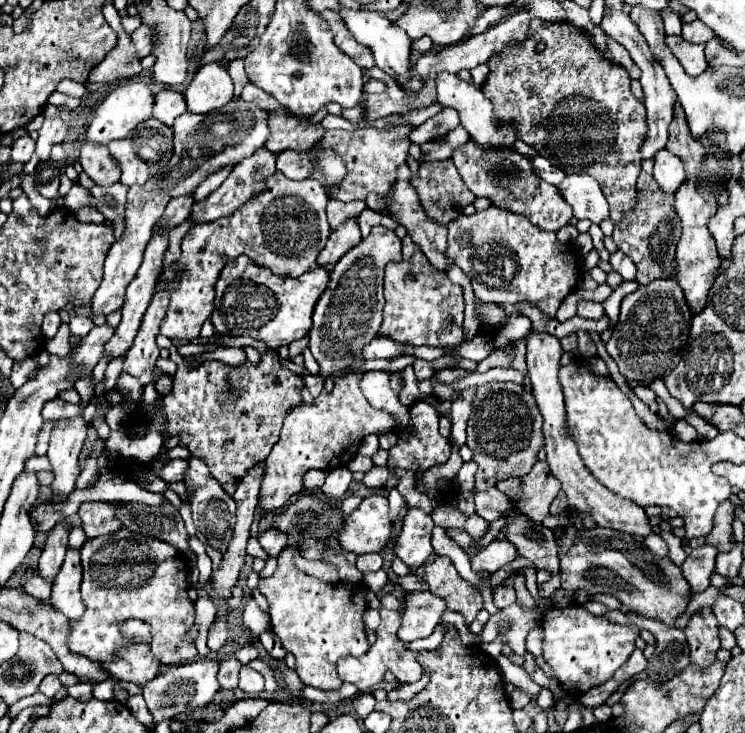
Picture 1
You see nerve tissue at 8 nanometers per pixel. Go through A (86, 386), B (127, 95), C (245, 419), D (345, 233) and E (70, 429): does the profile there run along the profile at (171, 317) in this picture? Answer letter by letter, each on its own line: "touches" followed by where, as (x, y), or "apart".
A: apart
B: apart
C: touches (166, 336)
D: touches (323, 247)
E: apart

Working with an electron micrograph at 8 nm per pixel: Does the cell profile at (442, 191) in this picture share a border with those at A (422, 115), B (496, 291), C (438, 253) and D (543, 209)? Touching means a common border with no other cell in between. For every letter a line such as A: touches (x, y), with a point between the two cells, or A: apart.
A: apart
B: touches (454, 218)
C: touches (423, 206)
D: touches (463, 179)

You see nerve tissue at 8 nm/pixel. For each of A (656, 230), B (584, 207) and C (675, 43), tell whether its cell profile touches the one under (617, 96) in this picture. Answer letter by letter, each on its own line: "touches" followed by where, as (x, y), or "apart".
A: touches (635, 202)
B: touches (599, 185)
C: apart

